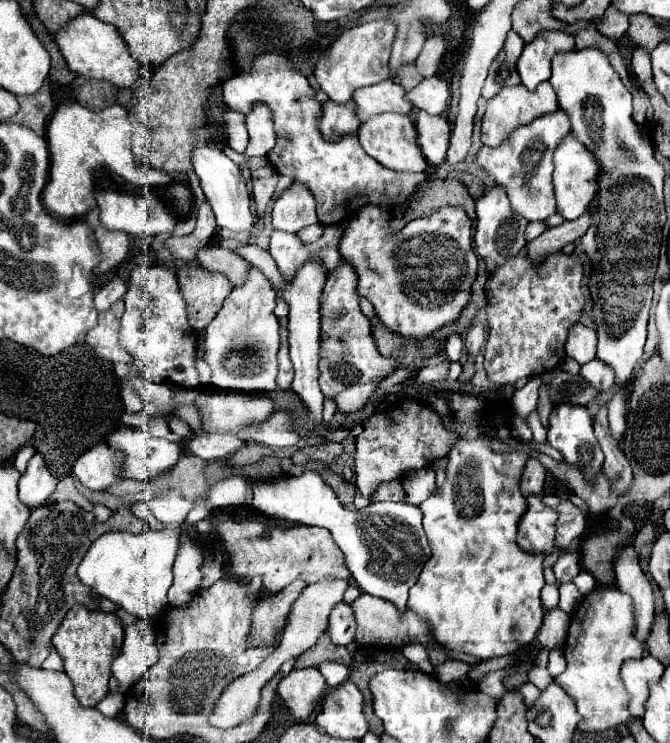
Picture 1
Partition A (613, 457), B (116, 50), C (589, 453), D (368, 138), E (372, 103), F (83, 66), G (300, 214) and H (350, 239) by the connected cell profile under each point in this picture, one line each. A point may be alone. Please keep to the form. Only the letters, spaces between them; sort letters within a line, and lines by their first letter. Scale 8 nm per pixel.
A
B F
C
D
E
G
H

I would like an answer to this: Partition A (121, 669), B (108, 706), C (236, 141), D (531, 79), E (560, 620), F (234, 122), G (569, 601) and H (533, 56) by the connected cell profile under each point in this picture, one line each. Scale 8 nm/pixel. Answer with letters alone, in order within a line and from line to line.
A
B
C F
D H
E
G

